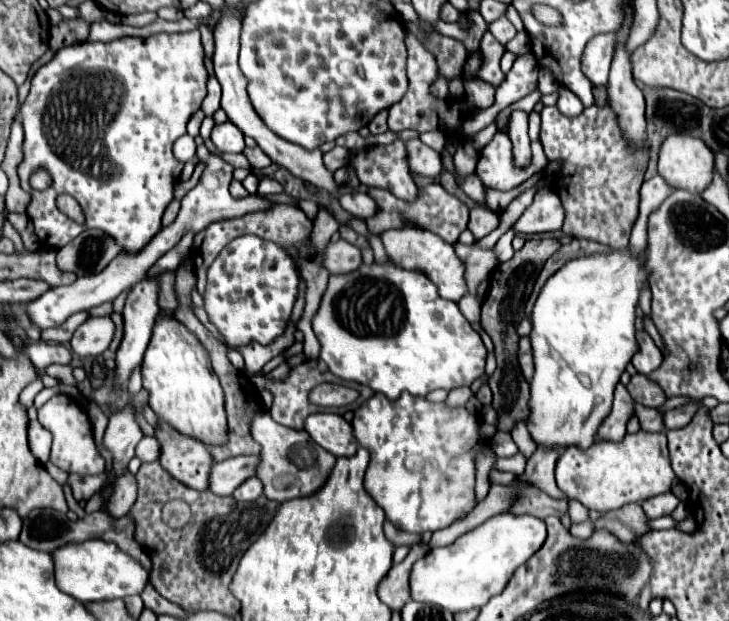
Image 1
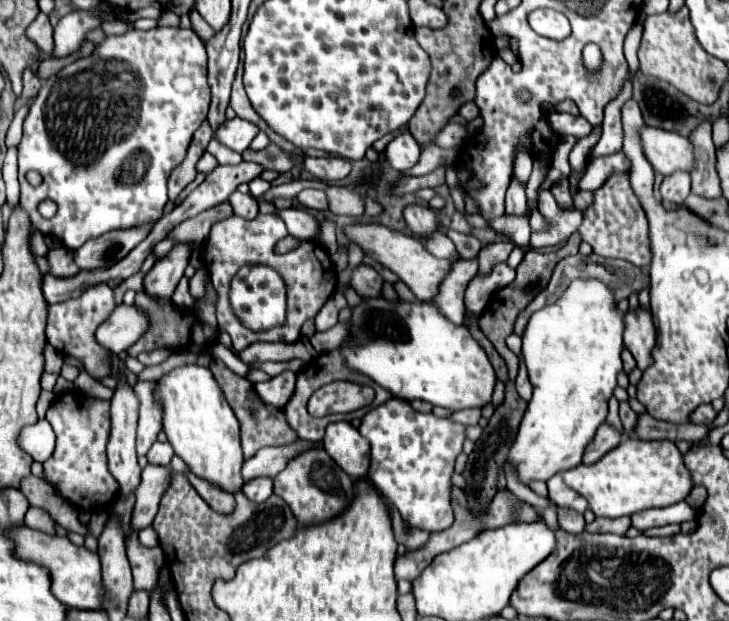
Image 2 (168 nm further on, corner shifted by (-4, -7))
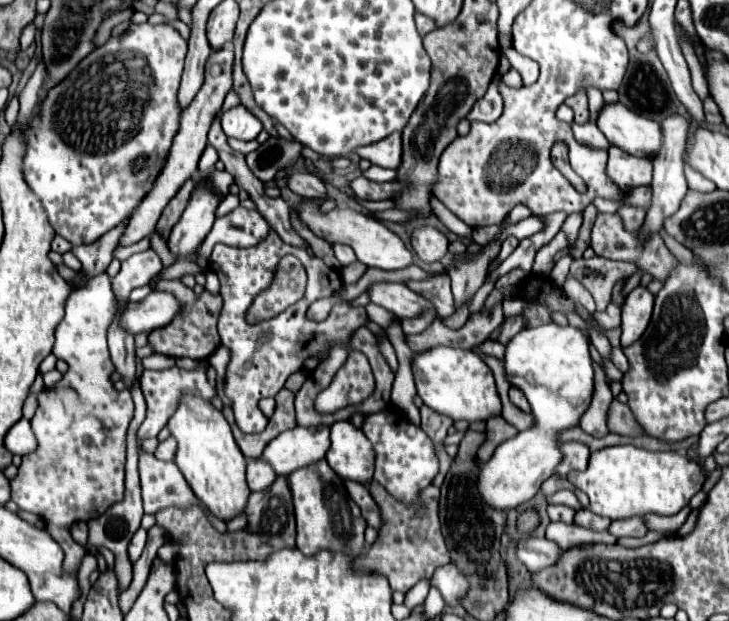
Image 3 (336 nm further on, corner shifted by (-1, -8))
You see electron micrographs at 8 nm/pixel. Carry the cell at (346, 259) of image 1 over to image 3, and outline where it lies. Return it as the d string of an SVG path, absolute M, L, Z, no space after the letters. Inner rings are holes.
M374 283L368 287L372 303L392 311L400 319L414 319L426 311L434 311L434 305L408 289L404 283Z

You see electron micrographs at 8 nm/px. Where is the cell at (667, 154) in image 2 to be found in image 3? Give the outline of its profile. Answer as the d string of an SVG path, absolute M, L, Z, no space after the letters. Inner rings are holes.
M604 103L596 125L614 147L630 155L646 157L656 155L660 149L660 125L652 119L634 115L634 111L622 107L622 103Z

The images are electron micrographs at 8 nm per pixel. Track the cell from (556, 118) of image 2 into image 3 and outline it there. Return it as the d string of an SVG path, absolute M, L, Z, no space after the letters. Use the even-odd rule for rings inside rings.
M572 123L572 131L574 131L576 141L582 143L582 145L596 147L596 149L606 149L606 151L608 151L608 147L610 147L610 143L608 143L606 137L602 135L602 131L596 127L596 123L584 123L584 125Z

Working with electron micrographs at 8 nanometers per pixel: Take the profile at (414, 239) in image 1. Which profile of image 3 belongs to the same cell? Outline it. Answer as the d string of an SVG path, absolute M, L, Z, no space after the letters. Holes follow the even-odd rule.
M300 201L298 207L294 207L294 211L298 213L298 219L320 239L328 241L328 243L342 243L354 249L356 257L360 263L368 265L368 267L378 267L378 269L402 269L406 265L412 263L412 253L404 247L404 243L400 241L398 235L394 235L390 229L386 229L384 223L354 211L354 209L332 209L328 213L318 211L320 203L310 203L310 201Z

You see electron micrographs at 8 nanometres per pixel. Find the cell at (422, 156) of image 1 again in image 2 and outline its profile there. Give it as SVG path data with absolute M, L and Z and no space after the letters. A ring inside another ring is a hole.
M409 132L397 136L385 148L387 164L391 168L399 170L399 172L405 172L405 170L413 168L419 162L419 154L421 154L421 146L419 146L419 142Z

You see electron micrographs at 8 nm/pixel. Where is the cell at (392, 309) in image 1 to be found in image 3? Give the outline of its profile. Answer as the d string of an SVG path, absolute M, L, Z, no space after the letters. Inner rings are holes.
M434 349L414 355L412 373L416 389L430 409L454 421L464 419L468 423L488 421L490 417L502 413L502 403L494 385L494 375L478 355L452 355L450 367L452 371L448 371L448 355L434 355Z

